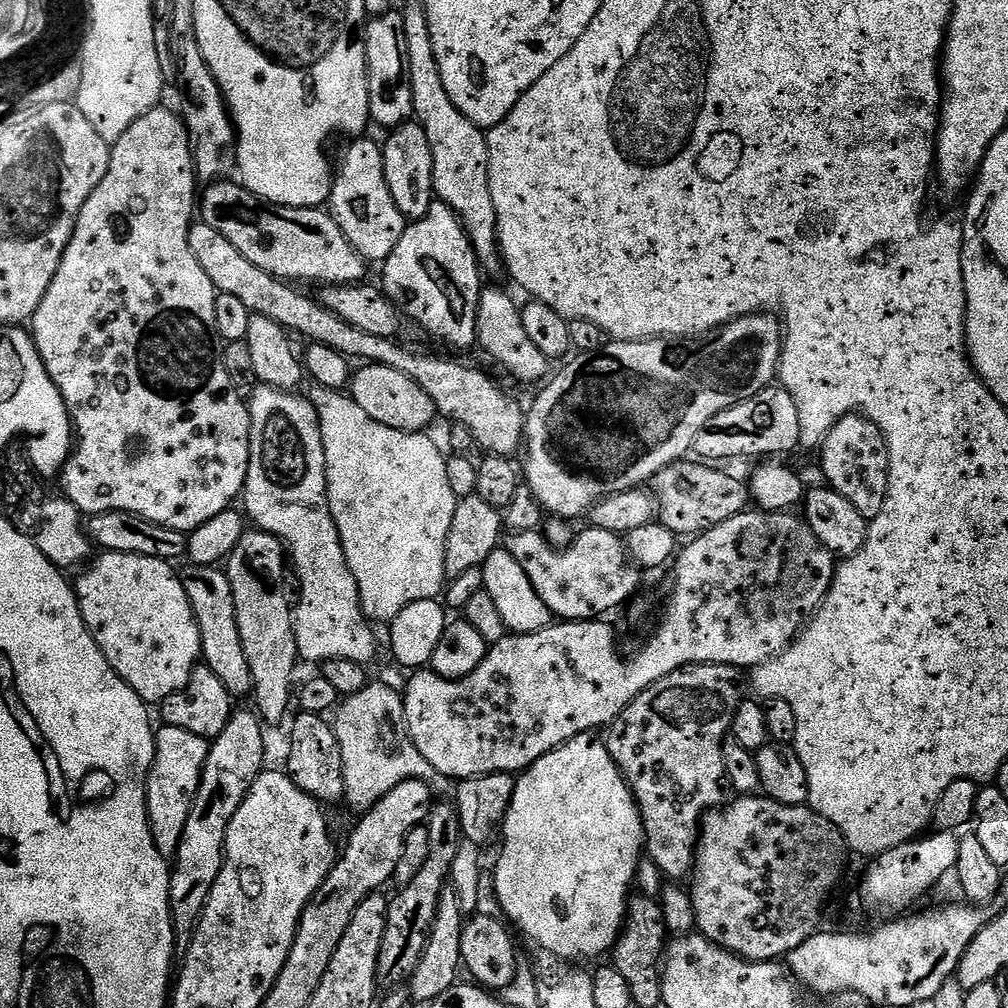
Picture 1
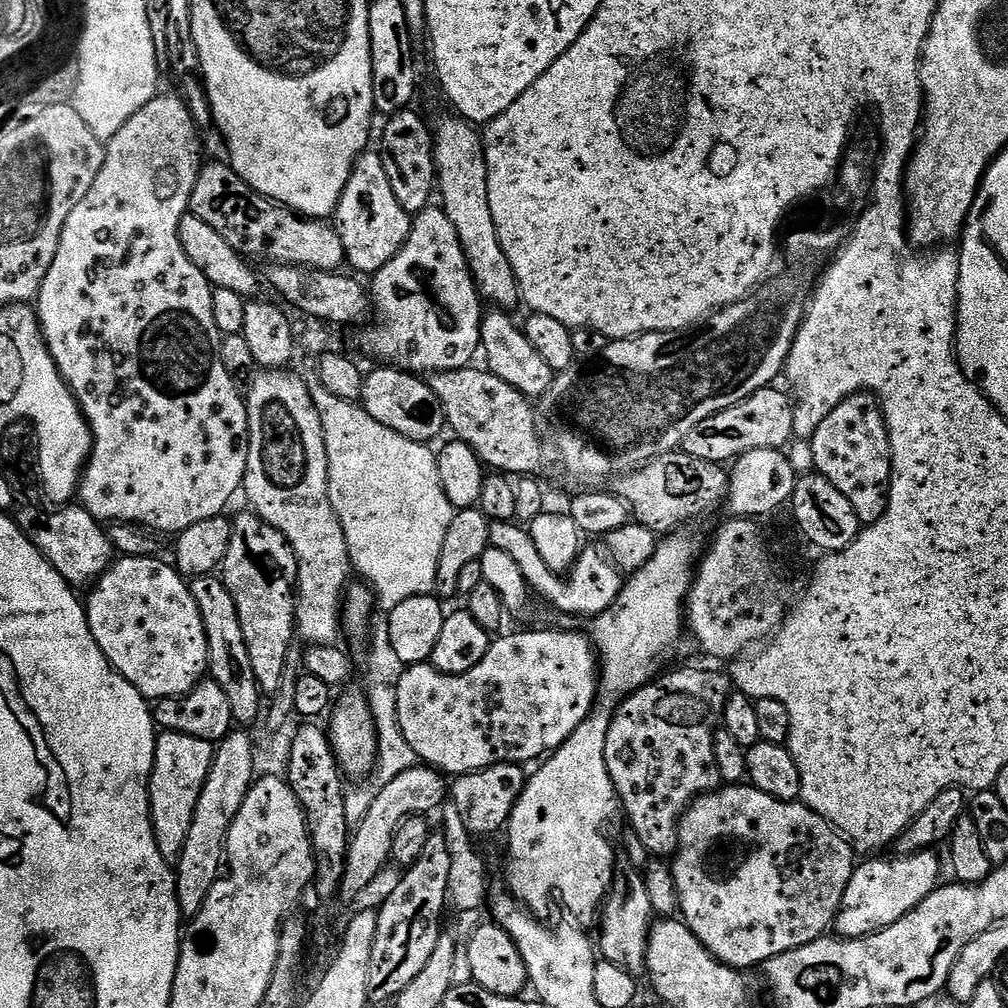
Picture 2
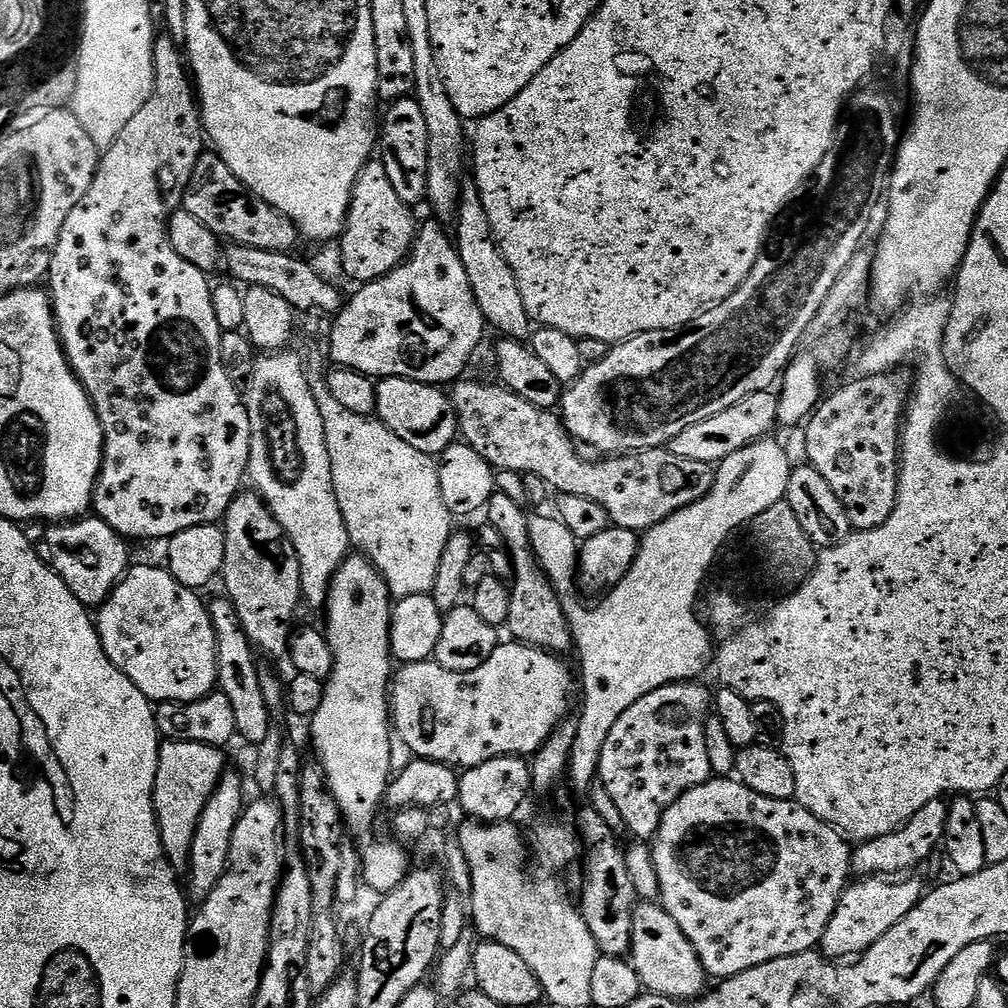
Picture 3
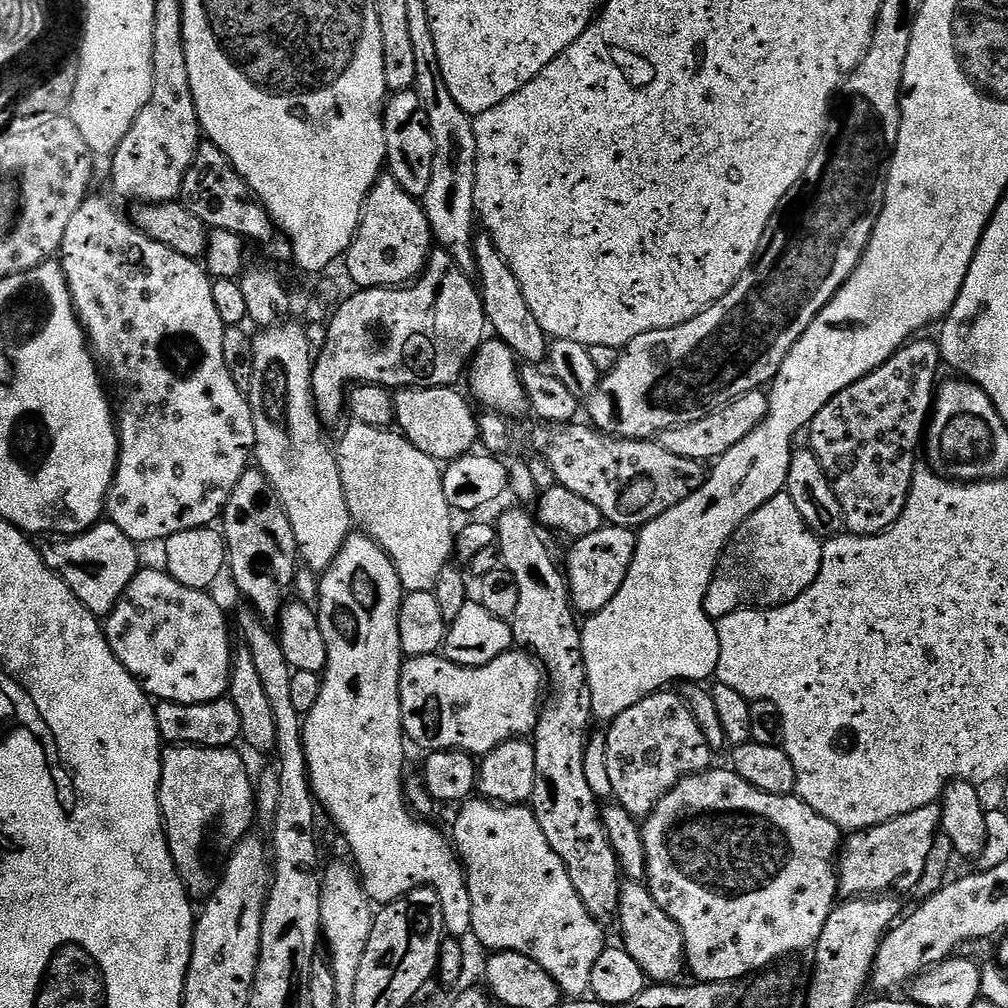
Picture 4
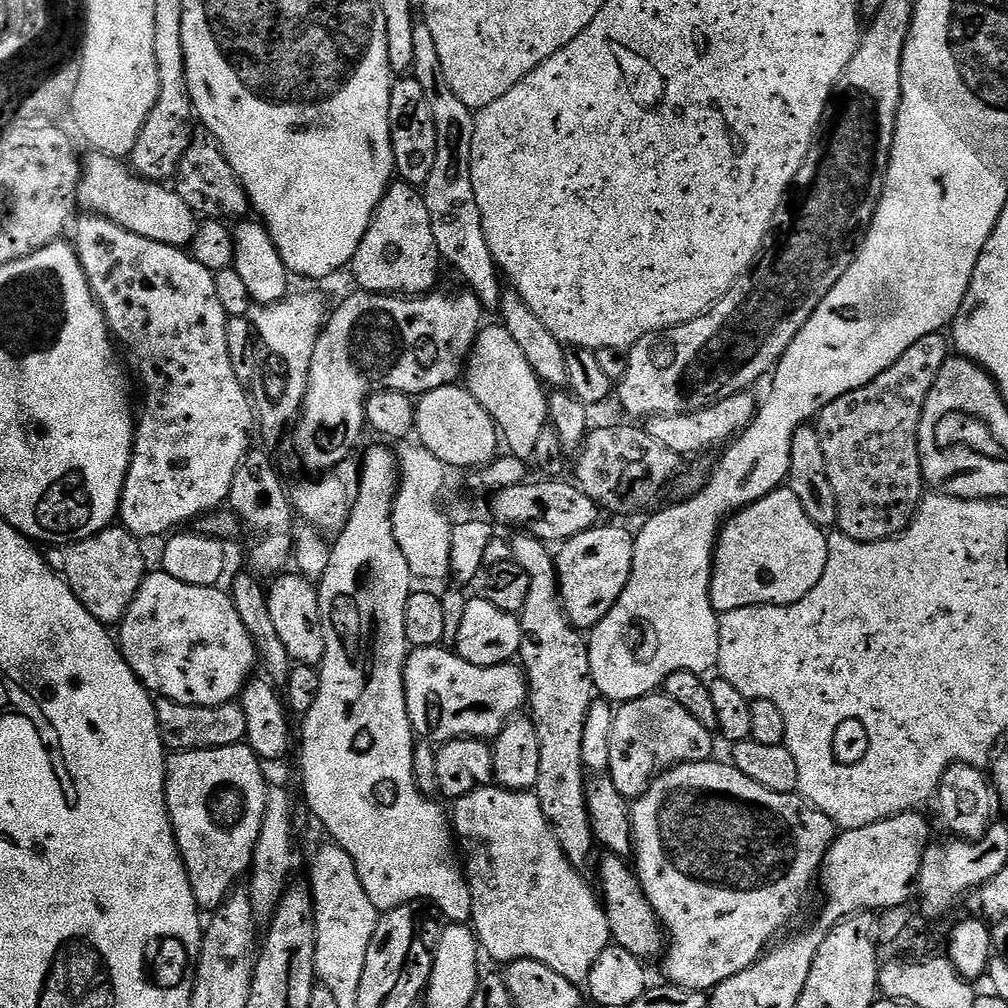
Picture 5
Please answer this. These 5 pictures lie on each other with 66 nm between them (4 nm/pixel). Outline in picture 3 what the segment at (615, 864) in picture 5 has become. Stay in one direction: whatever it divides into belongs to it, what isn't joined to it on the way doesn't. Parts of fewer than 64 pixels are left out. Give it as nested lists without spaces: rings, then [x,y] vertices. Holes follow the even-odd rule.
[[[637,903],[634,910],[630,963],[634,966],[641,985],[654,994],[666,994],[667,997],[678,998],[679,1000],[694,1000],[705,991],[706,973],[700,961],[700,955],[696,953],[690,938],[686,938],[686,934],[682,934],[682,926],[678,926],[678,922],[674,922],[674,918],[670,918],[668,911],[659,903]]]

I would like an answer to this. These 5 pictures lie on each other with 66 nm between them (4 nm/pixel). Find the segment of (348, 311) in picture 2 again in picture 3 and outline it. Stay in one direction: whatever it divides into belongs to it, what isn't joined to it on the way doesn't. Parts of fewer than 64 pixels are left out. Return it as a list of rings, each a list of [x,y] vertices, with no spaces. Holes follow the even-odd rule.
[[[232,244],[226,252],[226,272],[233,276],[229,276],[233,281],[241,285],[265,288],[286,298],[286,302],[290,302],[290,306],[297,313],[339,312],[342,307],[342,296],[340,300],[339,290],[314,265],[307,264],[302,257],[296,255],[292,252],[258,250],[254,246]]]

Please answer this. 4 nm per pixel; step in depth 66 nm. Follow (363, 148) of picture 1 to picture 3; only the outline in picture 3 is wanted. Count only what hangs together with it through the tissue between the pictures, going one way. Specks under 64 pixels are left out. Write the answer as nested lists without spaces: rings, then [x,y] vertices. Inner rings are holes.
[[[383,159],[369,160],[354,190],[348,207],[348,221],[339,237],[340,264],[355,282],[377,280],[390,274],[407,260],[418,233],[418,220],[412,217],[413,209],[398,196],[386,174]]]

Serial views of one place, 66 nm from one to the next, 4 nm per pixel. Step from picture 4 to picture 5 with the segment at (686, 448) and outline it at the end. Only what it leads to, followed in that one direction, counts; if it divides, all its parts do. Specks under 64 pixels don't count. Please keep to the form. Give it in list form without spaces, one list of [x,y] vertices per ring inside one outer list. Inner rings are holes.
[[[751,391],[739,392],[730,398],[722,398],[722,402],[697,412],[687,412],[677,416],[653,416],[647,421],[646,431],[654,438],[658,438],[662,446],[677,452],[681,458],[692,458],[697,454],[707,453],[704,451],[714,447],[715,444],[727,445],[729,441],[739,436],[748,427],[748,423],[756,417],[758,400],[752,395]]]

